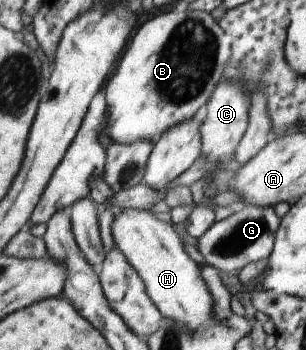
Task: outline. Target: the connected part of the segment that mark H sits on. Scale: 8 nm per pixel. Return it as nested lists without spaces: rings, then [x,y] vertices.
[[[124,208],[114,213],[111,235],[114,245],[144,281],[149,298],[162,318],[178,321],[190,332],[201,332],[209,324],[214,317],[210,295],[203,285],[196,263],[186,254],[174,226],[166,217],[158,221],[153,212]]]

